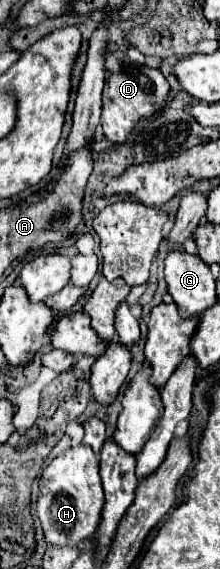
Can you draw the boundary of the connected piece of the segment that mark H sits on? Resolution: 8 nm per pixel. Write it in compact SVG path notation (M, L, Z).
M92 417L84 423L84 445L78 445L78 447L70 447L66 453L58 455L42 473L42 479L40 479L40 493L38 493L38 505L36 505L36 513L38 513L38 519L40 519L40 525L42 525L42 531L44 531L44 537L46 537L46 543L50 547L78 547L82 541L90 539L98 525L100 525L100 513L102 513L102 505L104 505L104 491L102 491L102 481L100 481L100 475L98 475L98 459L96 455L100 455L104 443L108 441L108 431L106 431L106 425L104 421Z

